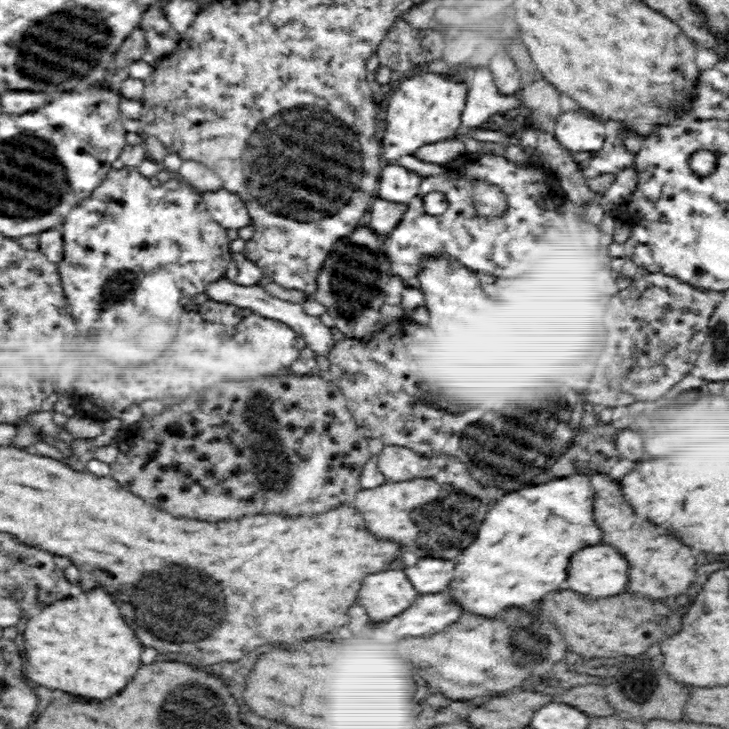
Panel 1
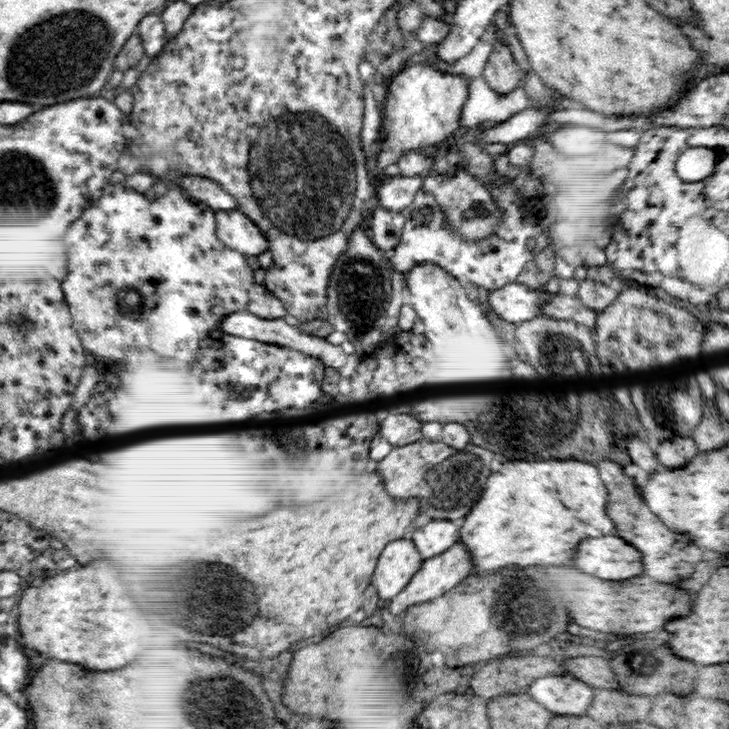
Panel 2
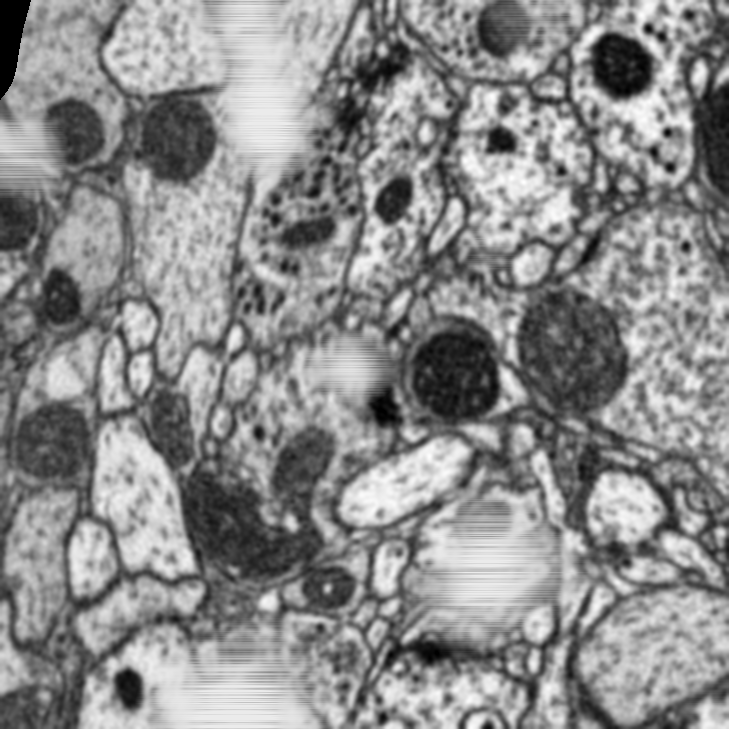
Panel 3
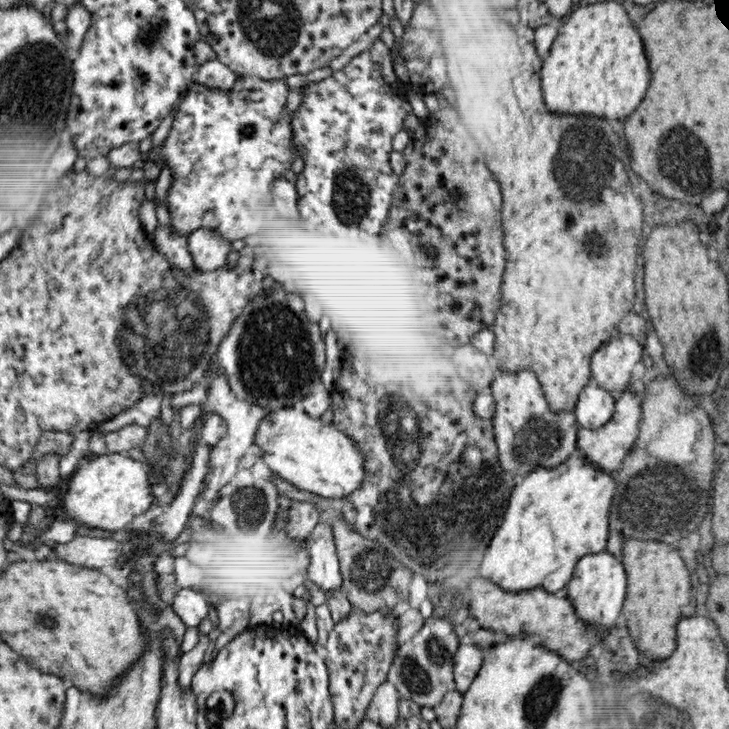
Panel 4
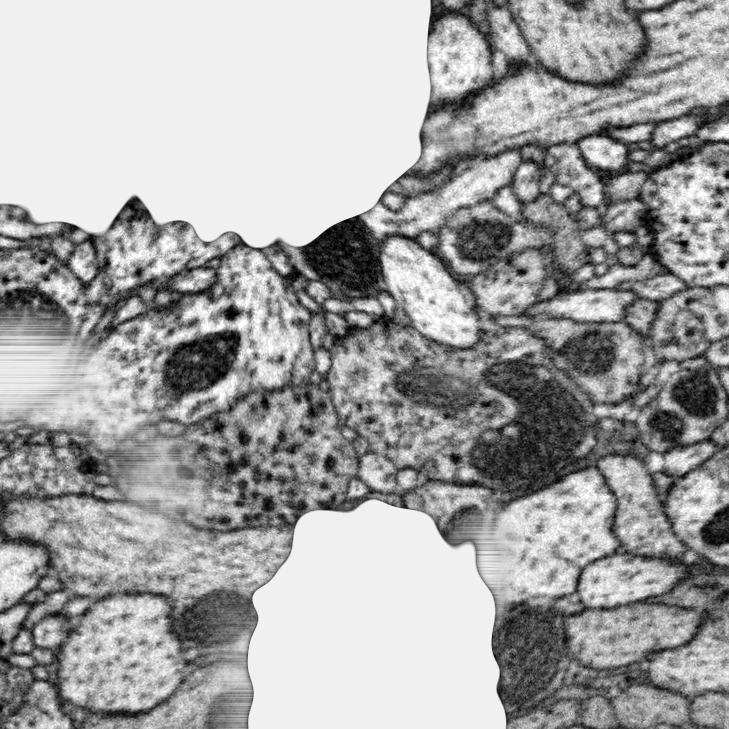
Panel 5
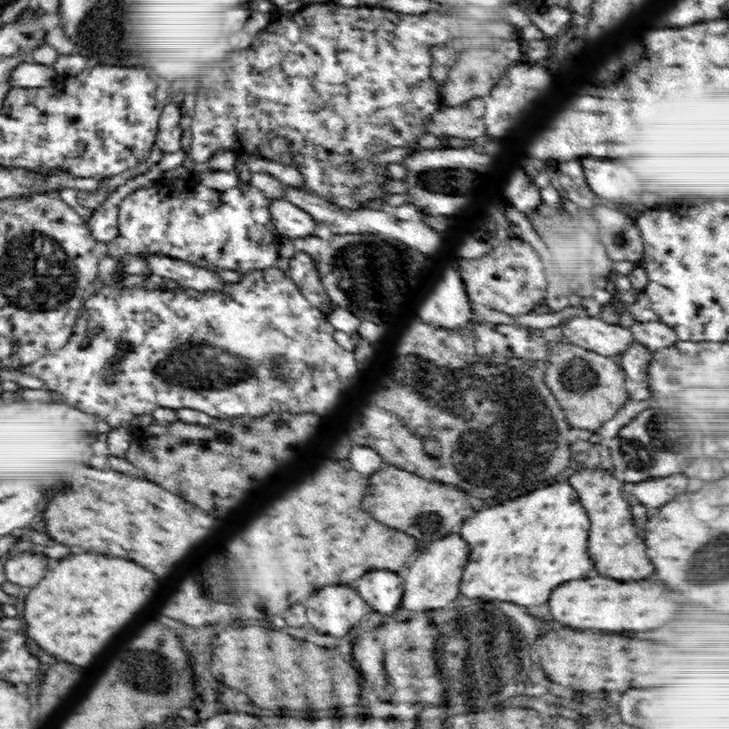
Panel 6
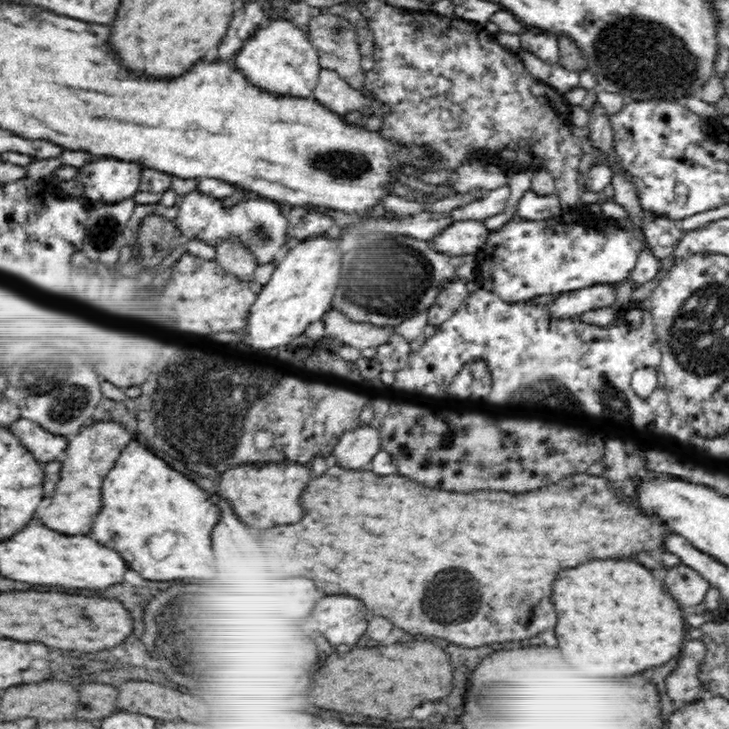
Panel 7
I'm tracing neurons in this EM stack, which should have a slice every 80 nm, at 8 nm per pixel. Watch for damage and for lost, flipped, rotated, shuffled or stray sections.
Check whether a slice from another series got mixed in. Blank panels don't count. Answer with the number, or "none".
none

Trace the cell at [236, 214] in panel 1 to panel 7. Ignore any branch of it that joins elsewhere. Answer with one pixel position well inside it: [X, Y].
[464, 238]

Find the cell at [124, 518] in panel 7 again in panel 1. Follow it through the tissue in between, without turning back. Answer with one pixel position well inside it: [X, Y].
[520, 551]

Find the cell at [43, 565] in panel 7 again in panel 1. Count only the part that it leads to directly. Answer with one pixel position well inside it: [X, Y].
[596, 570]

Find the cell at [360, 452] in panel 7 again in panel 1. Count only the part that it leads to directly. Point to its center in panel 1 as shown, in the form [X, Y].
[396, 463]

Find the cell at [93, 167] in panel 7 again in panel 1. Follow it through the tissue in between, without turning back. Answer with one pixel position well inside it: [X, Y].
[574, 131]

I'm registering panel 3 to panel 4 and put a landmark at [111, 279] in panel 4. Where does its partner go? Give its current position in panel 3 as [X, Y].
[621, 297]

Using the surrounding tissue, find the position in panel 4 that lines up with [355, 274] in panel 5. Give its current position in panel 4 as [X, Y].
[296, 367]

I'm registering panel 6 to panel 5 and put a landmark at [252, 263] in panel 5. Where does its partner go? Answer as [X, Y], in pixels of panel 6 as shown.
[287, 290]

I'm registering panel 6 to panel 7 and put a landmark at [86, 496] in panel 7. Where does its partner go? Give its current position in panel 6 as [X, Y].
[609, 539]

